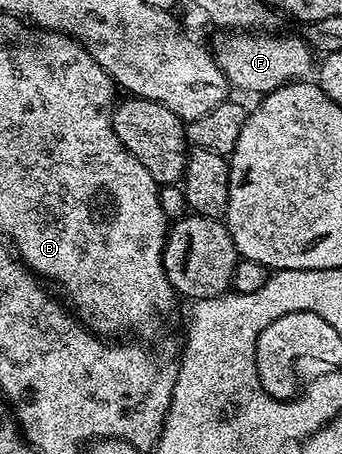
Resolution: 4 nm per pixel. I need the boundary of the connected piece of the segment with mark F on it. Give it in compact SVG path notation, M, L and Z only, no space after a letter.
M219 32L213 45L215 62L221 68L221 72L227 77L228 83L239 90L248 90L254 96L262 96L276 90L279 86L286 86L289 82L297 82L308 77L312 73L311 56L313 50L307 44L307 39L302 36L294 38L284 32Z

